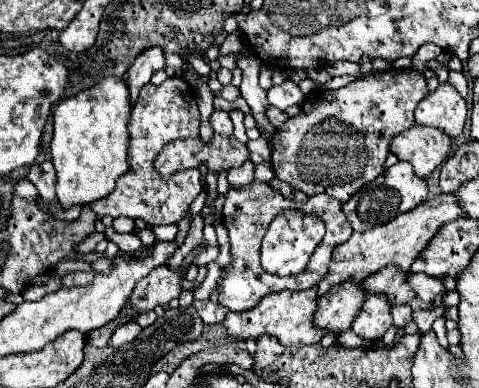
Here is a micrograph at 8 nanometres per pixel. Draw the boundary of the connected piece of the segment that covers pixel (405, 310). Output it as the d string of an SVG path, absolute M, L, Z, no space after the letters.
M394 305L392 307L392 317L396 327L404 327L406 323L412 321L412 307L410 305Z

